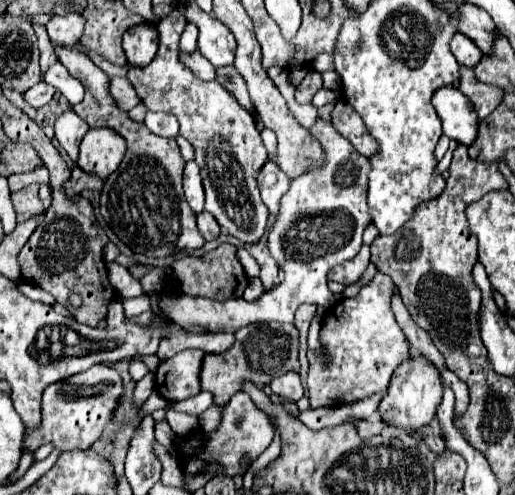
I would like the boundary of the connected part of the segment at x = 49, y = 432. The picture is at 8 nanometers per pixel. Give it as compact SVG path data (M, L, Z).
M94 365L72 379L62 379L44 389L42 395L42 427L38 431L26 429L24 451L36 451L38 447L52 443L60 451L88 449L102 437L102 429L114 413L118 397L122 395L122 379L116 369L108 365Z

